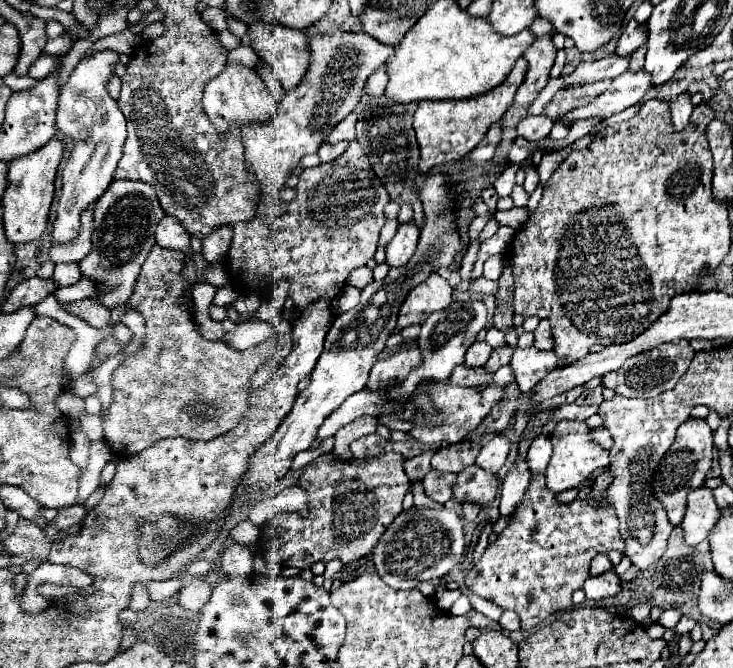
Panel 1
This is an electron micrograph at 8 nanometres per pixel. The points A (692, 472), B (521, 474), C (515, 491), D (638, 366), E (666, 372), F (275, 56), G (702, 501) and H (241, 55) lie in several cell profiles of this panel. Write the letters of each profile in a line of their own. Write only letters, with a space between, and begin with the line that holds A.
A
B C
D E
F
G
H

